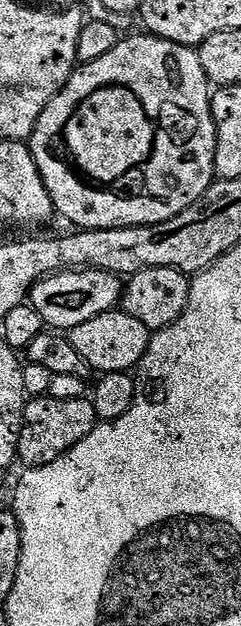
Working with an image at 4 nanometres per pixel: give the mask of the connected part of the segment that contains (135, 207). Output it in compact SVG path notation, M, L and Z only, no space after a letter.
M143 35L117 40L116 46L102 59L94 59L81 64L73 72L72 78L54 95L54 99L44 110L34 127L30 138L32 158L36 160L42 183L52 200L53 210L69 221L69 226L85 229L129 229L131 225L157 225L174 219L186 207L190 207L205 193L214 180L214 151L216 150L216 128L212 119L212 98L210 82L199 62L195 48L168 42L161 37Z

